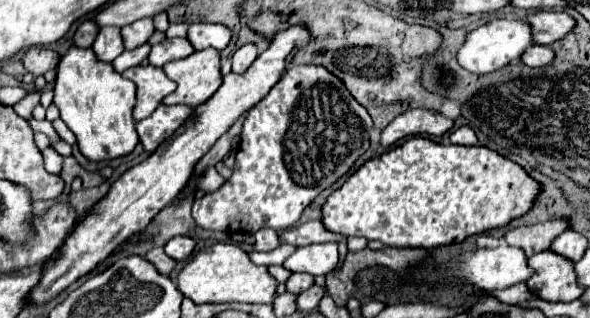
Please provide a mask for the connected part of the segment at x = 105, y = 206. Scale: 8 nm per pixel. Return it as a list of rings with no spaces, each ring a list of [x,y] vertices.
[[[290,26],[270,42],[268,50],[254,60],[250,70],[246,70],[244,74],[226,74],[216,94],[208,98],[208,102],[194,108],[194,116],[188,120],[186,126],[182,126],[170,140],[162,142],[158,150],[150,154],[142,164],[126,170],[112,184],[110,192],[100,200],[100,214],[92,214],[88,222],[82,222],[82,226],[68,236],[60,254],[46,264],[40,284],[30,294],[30,302],[50,302],[68,286],[72,286],[78,278],[92,272],[132,234],[144,230],[152,222],[152,218],[180,194],[180,190],[190,180],[196,162],[214,146],[214,142],[238,120],[240,114],[256,106],[270,92],[270,88],[280,80],[284,68],[288,66],[286,58],[292,58],[296,48],[304,46],[304,42],[308,42],[308,32],[304,30],[304,26]]]

